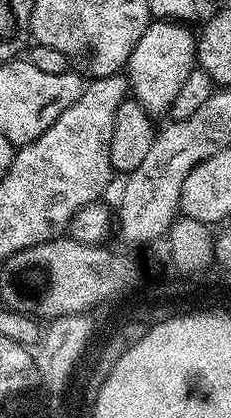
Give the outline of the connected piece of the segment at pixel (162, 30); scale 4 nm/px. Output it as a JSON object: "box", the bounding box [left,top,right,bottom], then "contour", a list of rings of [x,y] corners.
{"box":[125,20,197,115],"contour":[[[152,20],[147,26],[145,35],[141,35],[137,47],[133,47],[133,55],[127,61],[125,76],[130,92],[134,100],[140,101],[152,115],[166,114],[170,110],[173,98],[185,83],[189,71],[197,67],[195,60],[197,37],[194,32],[190,33],[187,27],[179,21]]]}

